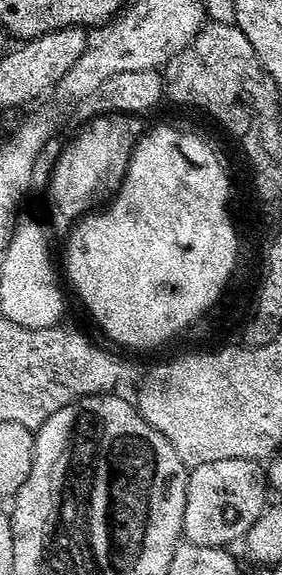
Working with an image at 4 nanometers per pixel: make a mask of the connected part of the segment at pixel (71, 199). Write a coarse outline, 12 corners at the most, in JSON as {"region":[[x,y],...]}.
{"region":[[101,111],[66,140],[47,182],[54,234],[110,204],[136,113]]}

